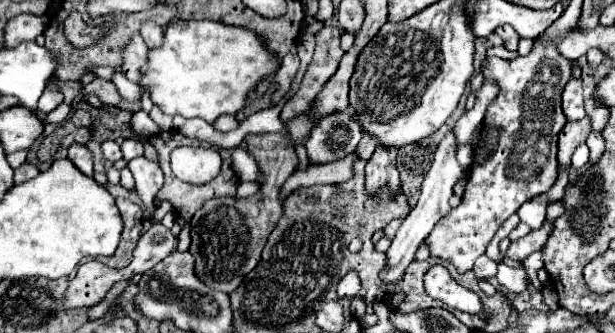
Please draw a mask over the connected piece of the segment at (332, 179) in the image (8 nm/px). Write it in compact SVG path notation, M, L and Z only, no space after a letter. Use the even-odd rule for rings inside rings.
M354 152L334 163L324 165L312 164L306 171L296 170L282 185L280 197L284 199L284 197L287 197L292 191L299 187L345 182L352 178L352 167L357 159L359 158Z

